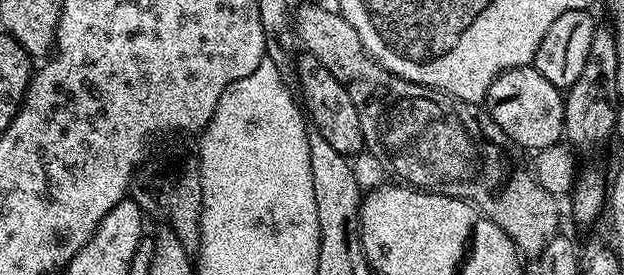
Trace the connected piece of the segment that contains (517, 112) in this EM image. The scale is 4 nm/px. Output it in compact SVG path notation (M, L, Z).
M509 68L493 79L485 104L491 119L500 126L514 145L540 150L562 139L565 130L565 101L562 89L555 87L536 68Z

